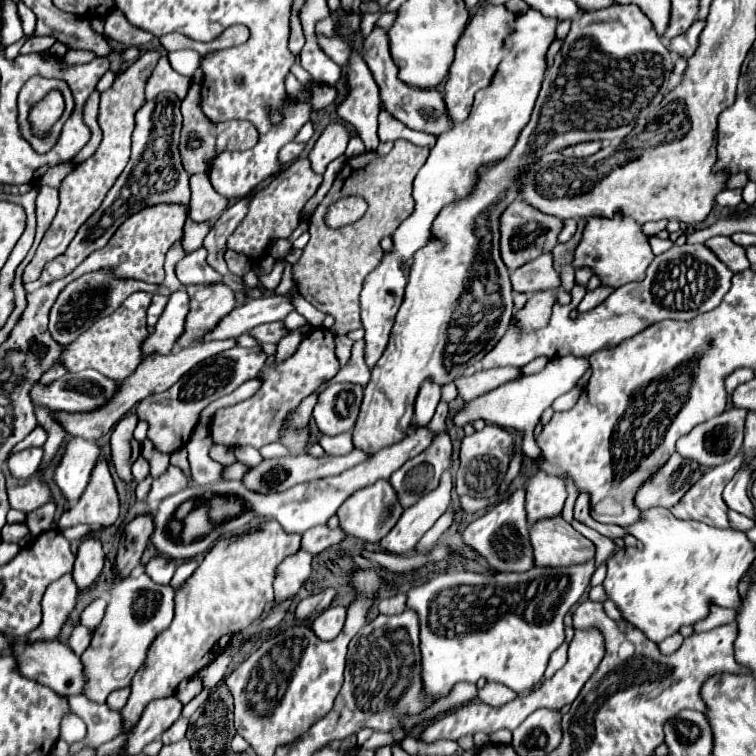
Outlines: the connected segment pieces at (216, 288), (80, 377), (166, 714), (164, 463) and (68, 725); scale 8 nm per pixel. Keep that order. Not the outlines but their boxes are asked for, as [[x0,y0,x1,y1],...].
[[178,282,236,346],[30,370,116,412],[126,696,182,754],[142,440,170,478],[60,712,86,744]]

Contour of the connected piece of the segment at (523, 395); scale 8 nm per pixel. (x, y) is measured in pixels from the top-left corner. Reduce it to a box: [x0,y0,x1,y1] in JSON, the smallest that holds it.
[454,356,588,460]

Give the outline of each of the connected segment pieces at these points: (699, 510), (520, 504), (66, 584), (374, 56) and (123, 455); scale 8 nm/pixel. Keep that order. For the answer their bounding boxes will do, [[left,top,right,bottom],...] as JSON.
[[670,448,744,528],[462,488,534,572],[28,574,76,640],[364,28,454,136],[110,412,140,483]]

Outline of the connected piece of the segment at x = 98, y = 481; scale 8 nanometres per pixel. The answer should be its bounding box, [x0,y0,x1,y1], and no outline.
[60,458,118,526]

